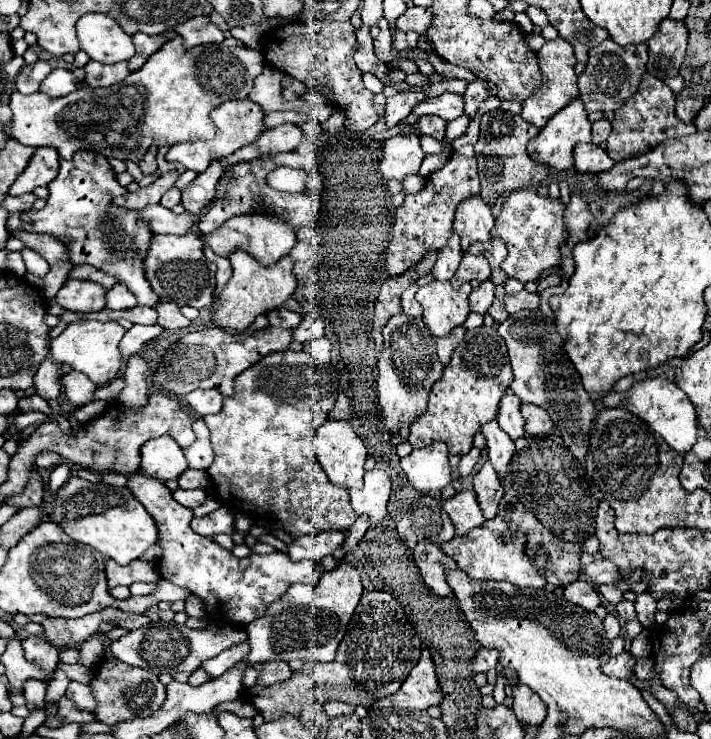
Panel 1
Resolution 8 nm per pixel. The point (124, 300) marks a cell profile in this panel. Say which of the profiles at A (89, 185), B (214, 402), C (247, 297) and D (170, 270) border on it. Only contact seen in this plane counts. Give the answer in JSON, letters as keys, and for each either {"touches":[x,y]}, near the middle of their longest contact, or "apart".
{"A":{"touches":[129,290]},"B":"apart","C":"apart","D":"apart"}

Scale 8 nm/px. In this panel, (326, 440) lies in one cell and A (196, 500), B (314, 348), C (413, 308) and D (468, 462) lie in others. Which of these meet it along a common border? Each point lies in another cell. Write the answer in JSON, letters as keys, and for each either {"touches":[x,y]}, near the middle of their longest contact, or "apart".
{"A":"apart","B":"apart","C":"apart","D":"apart"}

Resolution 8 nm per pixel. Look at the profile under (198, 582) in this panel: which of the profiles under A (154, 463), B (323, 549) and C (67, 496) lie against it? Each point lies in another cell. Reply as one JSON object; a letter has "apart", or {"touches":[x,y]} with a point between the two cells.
{"A":{"touches":[152,476]},"B":{"touches":[310,560]},"C":{"touches":[145,510]}}

